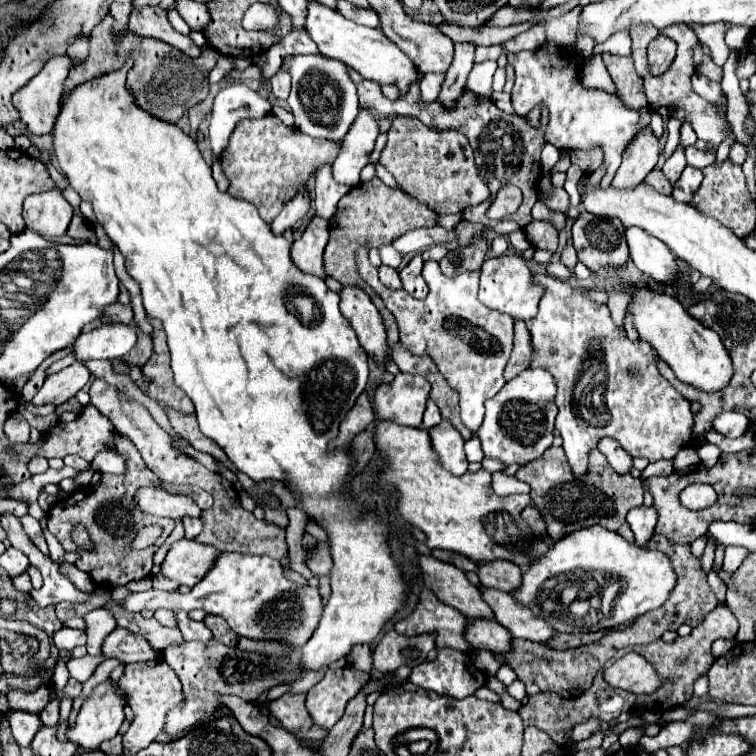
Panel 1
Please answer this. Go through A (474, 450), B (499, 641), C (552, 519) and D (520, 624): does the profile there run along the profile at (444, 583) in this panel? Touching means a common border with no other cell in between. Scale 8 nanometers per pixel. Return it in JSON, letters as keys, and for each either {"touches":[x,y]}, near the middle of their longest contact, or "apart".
{"A":"apart","B":{"touches":[481,617]},"C":"apart","D":{"touches":[485,602]}}

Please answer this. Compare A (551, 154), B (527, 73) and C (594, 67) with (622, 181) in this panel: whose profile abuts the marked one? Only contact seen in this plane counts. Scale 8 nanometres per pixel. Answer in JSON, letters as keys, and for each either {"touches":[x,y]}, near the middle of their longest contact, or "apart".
{"A":"apart","B":{"touches":[621,157]},"C":"apart"}

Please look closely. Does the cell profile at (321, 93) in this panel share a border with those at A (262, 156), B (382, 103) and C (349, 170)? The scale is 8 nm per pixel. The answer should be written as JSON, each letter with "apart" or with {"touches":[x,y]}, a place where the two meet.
{"A":{"touches":[314,136]},"B":{"touches":[355,87]},"C":{"touches":[352,124]}}

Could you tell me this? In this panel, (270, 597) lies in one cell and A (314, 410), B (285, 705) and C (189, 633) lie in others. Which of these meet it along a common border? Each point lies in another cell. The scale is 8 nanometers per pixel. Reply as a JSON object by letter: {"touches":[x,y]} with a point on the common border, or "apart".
{"A":{"touches":[315,629]},"B":"apart","C":{"touches":[181,610]}}

